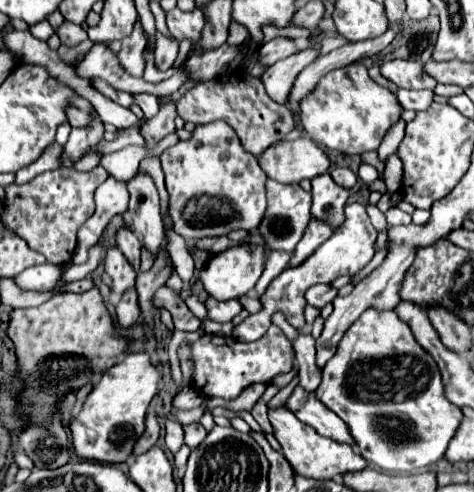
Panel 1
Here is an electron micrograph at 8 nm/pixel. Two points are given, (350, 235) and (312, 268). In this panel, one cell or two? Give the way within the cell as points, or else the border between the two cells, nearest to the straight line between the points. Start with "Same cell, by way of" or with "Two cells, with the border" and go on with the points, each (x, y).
Same cell, by way of (330, 249)

